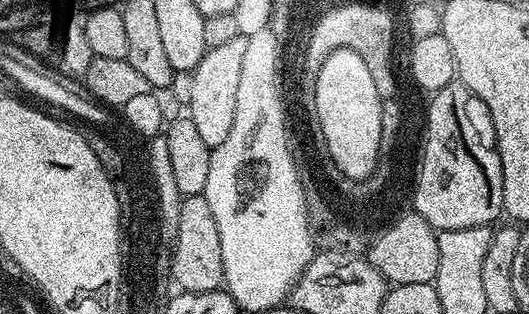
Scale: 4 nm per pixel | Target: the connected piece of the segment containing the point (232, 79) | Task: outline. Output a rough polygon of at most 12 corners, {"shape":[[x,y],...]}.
{"shape":[[248,44],[210,47],[191,72],[188,111],[208,148],[234,125]]}

